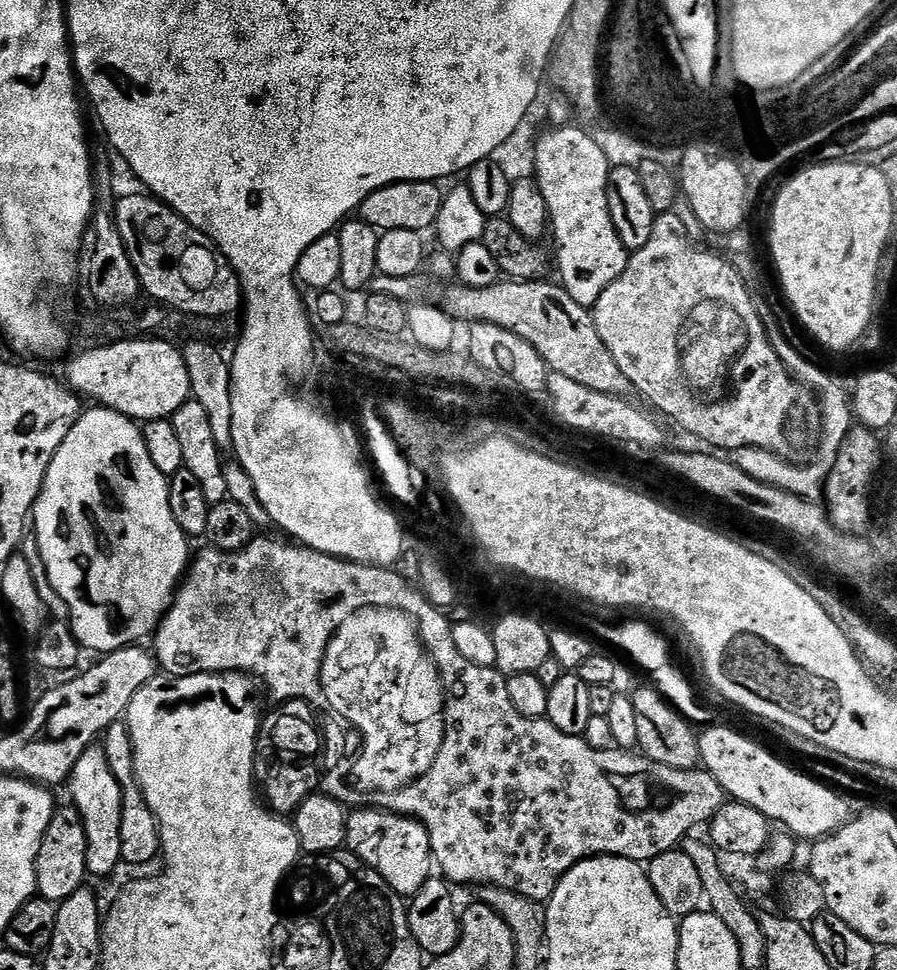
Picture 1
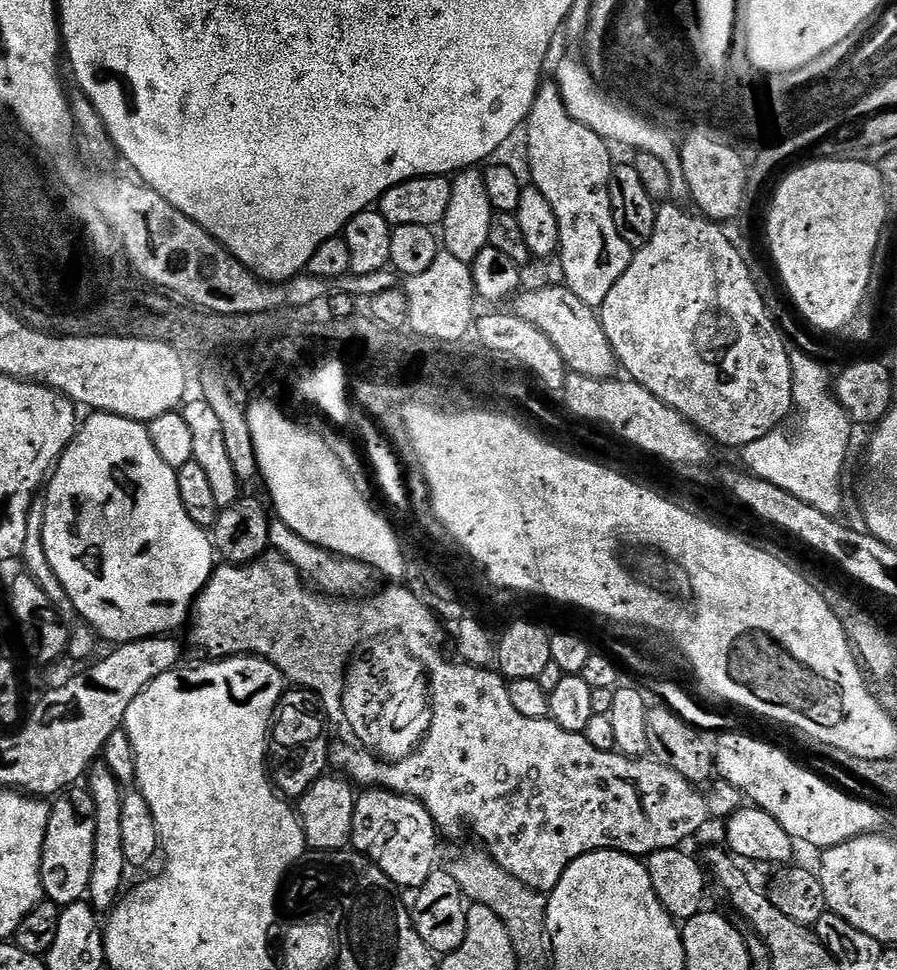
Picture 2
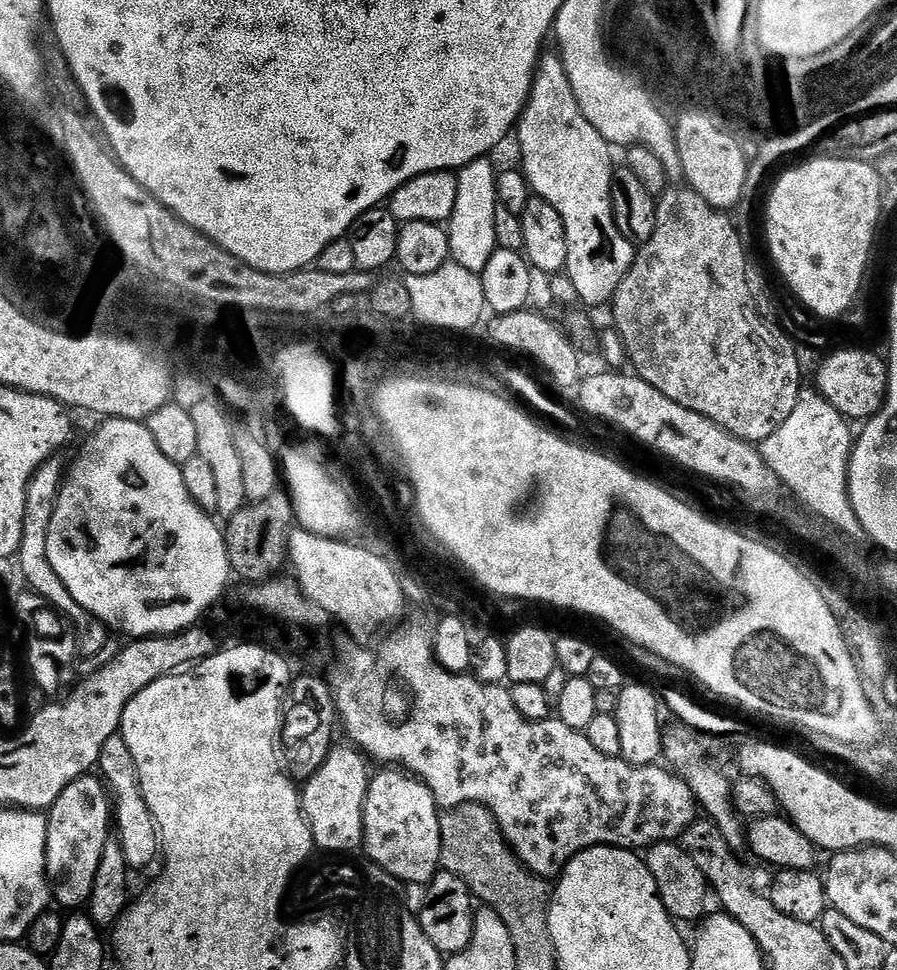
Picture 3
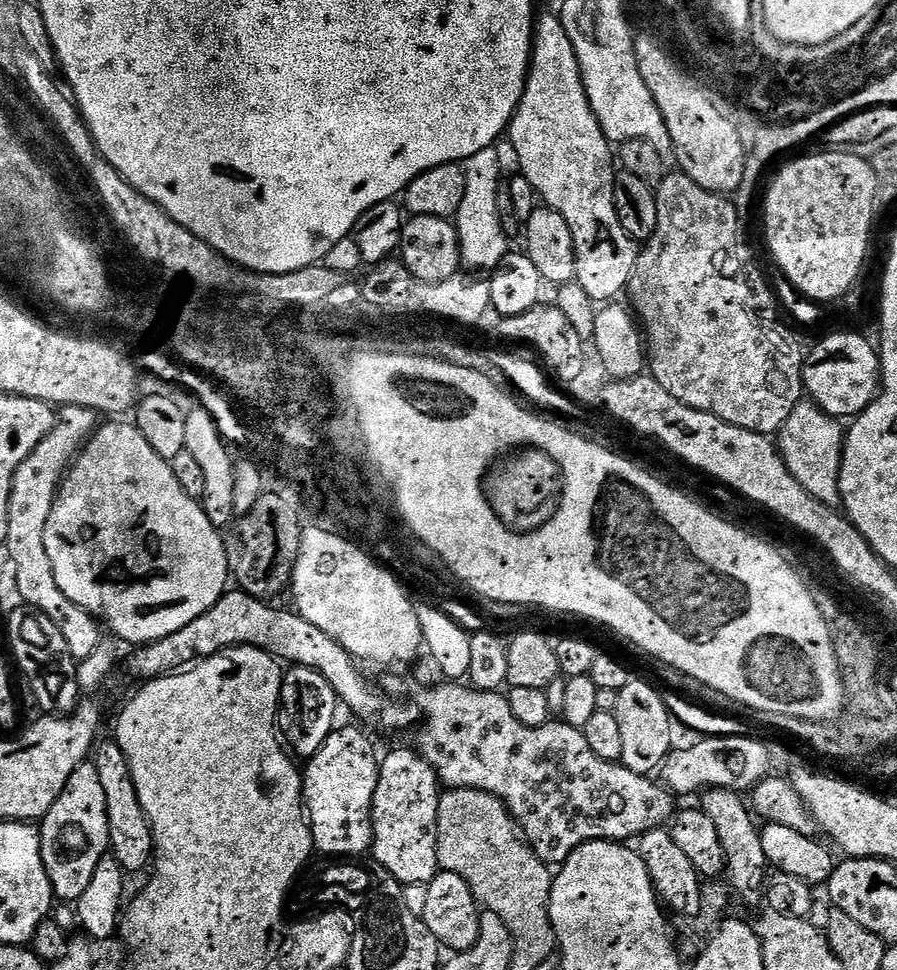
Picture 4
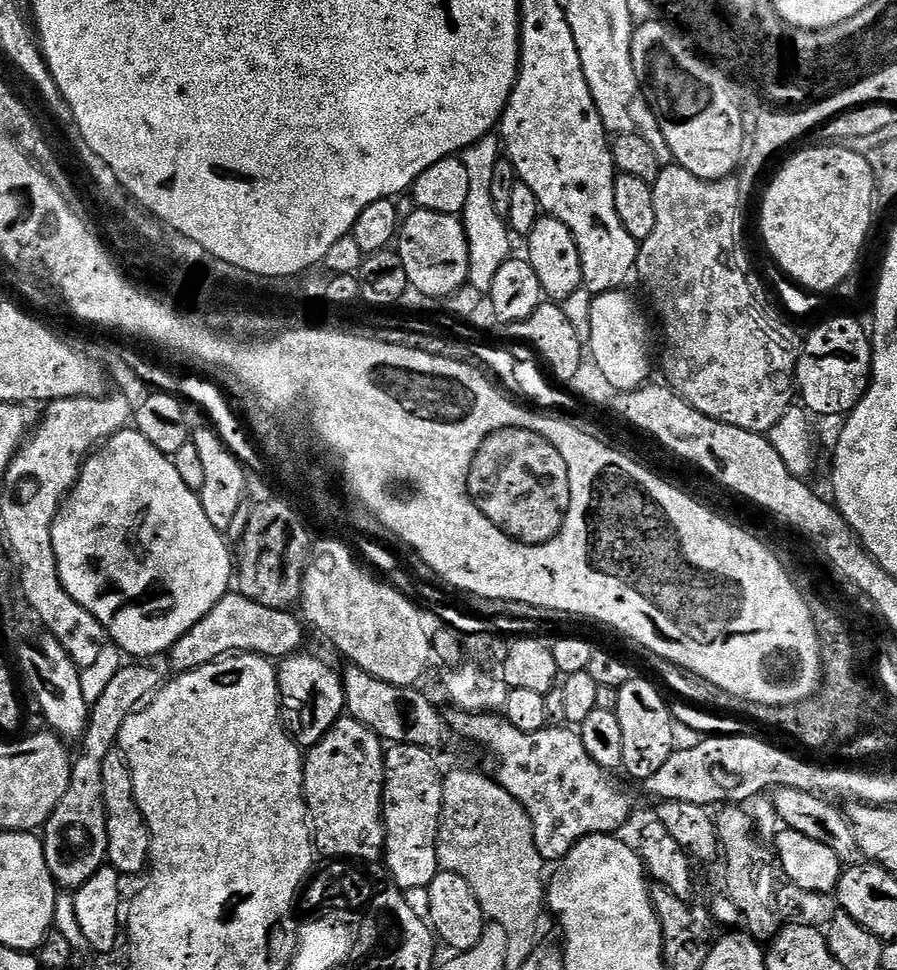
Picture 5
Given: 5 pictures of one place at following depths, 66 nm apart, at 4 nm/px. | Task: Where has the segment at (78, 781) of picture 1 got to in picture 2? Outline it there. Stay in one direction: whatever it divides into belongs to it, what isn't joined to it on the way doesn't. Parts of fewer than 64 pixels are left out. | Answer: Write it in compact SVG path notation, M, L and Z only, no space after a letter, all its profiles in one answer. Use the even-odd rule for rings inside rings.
M97 762L86 776L86 787L94 798L96 829L94 830L94 870L90 878L87 899L97 913L104 914L115 908L122 895L124 884L124 855L122 854L122 786L114 778L107 764Z

